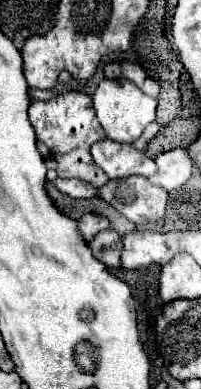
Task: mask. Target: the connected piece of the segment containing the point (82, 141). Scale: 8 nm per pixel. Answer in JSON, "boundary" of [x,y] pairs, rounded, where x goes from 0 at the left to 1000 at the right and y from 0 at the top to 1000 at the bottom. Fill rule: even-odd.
{"boundary":[[[299,234],[259,260],[159,254],[149,316],[179,337],[179,352],[249,383],[259,404],[279,409],[279,419],[289,419],[279,440],[308,460],[378,455],[378,460],[418,460],[478,481],[507,481],[537,465],[517,440],[448,404],[448,373],[517,357],[527,347],[478,306],[458,254],[438,244],[378,239],[378,234]]]}

